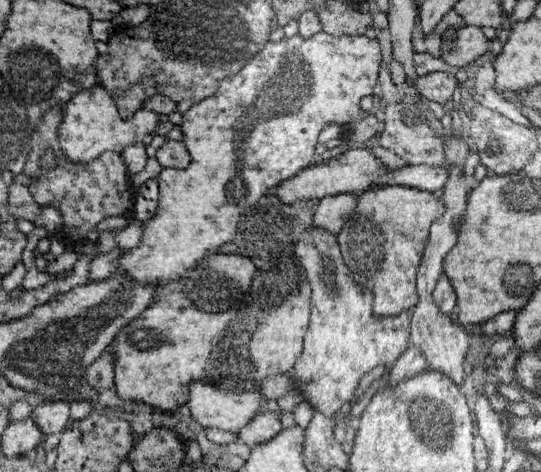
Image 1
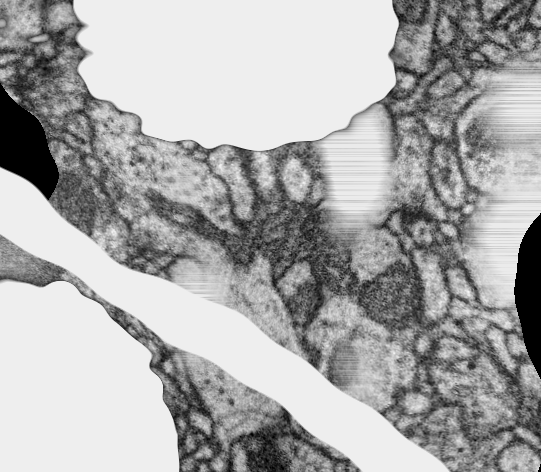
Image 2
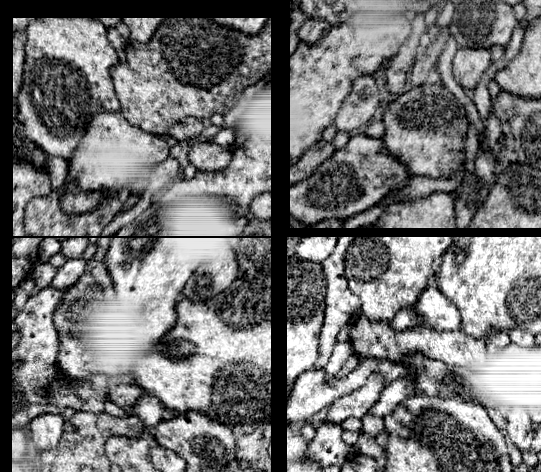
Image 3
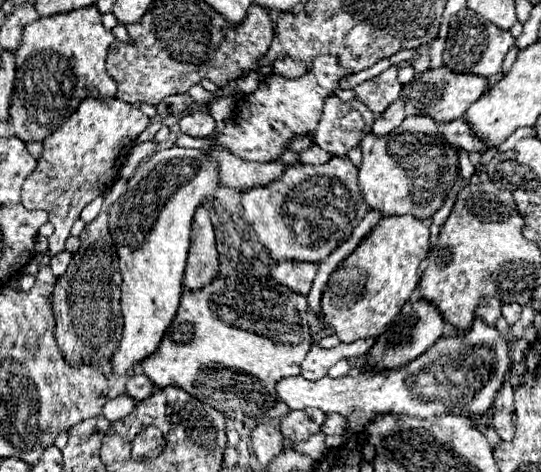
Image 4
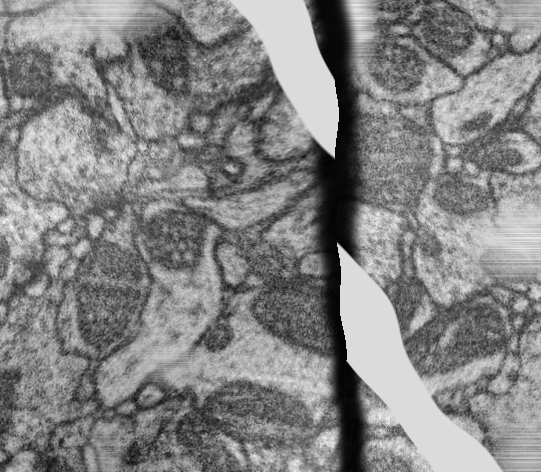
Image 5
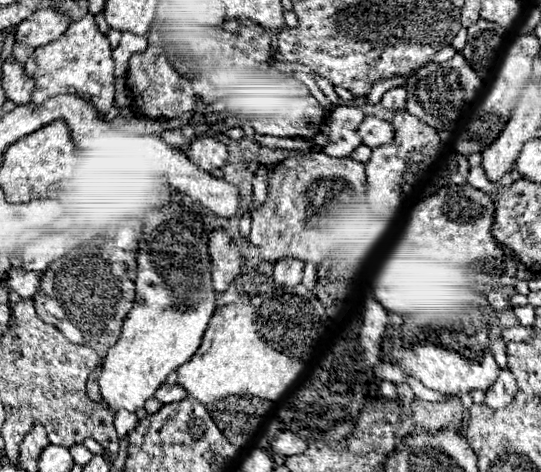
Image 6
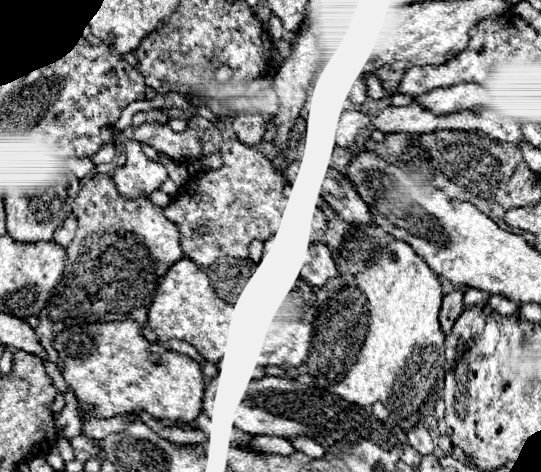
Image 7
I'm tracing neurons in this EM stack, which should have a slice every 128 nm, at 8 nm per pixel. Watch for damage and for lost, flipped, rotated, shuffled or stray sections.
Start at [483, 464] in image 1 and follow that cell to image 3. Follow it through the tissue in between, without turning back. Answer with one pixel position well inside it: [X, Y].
[518, 425]

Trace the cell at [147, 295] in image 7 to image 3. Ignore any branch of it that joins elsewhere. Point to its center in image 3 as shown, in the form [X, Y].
[426, 124]

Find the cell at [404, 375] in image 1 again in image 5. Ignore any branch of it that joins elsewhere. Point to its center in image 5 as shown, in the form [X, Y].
[320, 455]

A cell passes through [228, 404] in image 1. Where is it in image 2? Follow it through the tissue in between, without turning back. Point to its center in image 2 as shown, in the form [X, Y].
[430, 265]

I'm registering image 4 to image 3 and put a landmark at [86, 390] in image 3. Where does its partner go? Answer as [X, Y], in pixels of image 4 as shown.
[87, 401]

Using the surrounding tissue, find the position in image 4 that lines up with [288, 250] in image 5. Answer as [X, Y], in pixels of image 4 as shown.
[252, 235]

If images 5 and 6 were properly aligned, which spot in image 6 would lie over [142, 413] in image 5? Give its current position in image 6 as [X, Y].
[156, 409]

